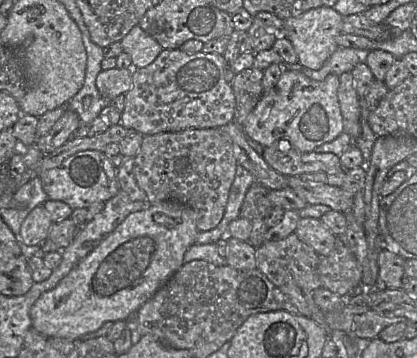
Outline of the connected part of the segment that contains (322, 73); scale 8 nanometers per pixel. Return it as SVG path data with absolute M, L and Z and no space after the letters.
M337 48L319 70L304 68L303 73L317 81L325 79L330 74L340 77L346 72L351 72L356 65L366 62L368 53L367 50L357 48Z

